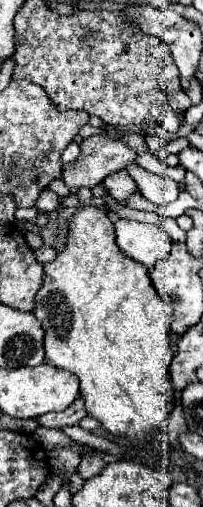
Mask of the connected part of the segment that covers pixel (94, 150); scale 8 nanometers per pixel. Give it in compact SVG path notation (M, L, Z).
M93 135L83 139L77 161L63 167L61 179L67 189L95 187L107 175L125 169L125 165L133 163L135 157L135 151L123 141L109 139L105 135Z

